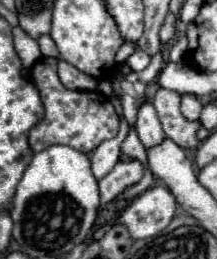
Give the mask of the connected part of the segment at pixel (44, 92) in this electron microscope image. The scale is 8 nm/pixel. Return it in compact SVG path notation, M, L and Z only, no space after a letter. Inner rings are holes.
M41 58L31 70L31 78L33 84L39 88L45 106L45 118L29 132L29 144L33 152L41 152L53 144L67 144L79 152L89 154L103 140L117 136L119 116L115 114L109 98L101 96L99 92L65 88L57 76L57 58Z

